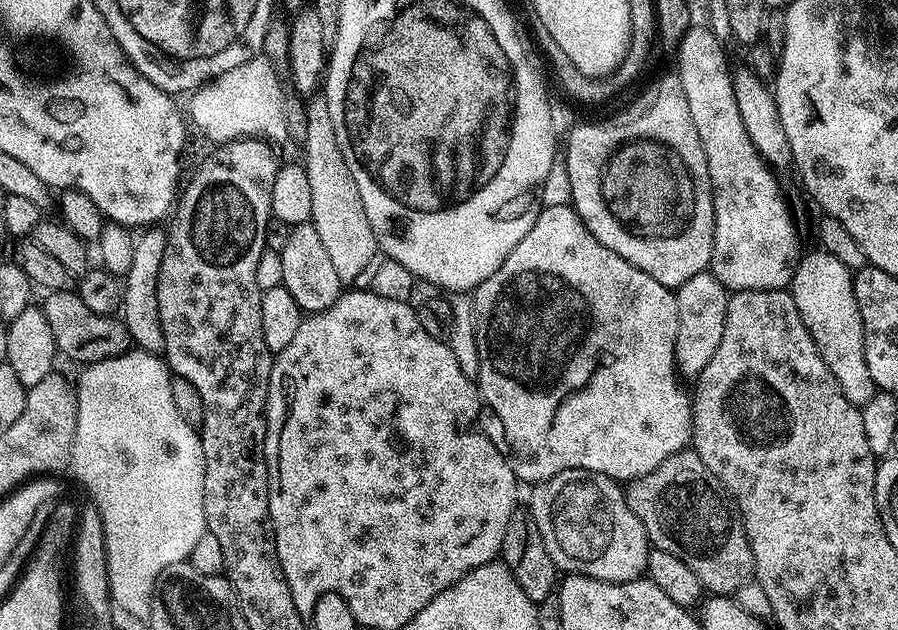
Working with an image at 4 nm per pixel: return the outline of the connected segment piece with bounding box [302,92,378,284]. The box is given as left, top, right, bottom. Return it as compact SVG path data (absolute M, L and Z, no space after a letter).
M320 92L311 93L307 100L304 110L306 124L304 126L302 163L307 170L310 191L313 192L311 223L321 235L321 241L326 247L326 254L329 255L340 282L352 284L355 283L358 274L375 261L378 254L376 239L362 207L358 186L353 182L345 159L342 158L342 152L338 150L337 139L334 136L334 124L330 119L328 100Z

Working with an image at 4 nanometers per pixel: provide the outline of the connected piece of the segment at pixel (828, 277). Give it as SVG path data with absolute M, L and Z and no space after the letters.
M805 251L796 265L790 285L794 306L798 306L798 314L806 330L810 330L810 338L814 338L814 346L818 346L818 354L822 354L822 362L826 362L826 366L830 366L830 374L838 378L842 394L846 394L852 404L863 406L870 402L878 389L866 366L862 314L858 314L858 298L854 298L852 285L854 272L842 266L834 254L815 251Z

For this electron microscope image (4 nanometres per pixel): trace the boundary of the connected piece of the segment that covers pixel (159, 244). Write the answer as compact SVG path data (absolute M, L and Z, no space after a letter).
M153 225L143 229L133 241L133 261L124 273L123 306L120 318L123 320L137 349L148 352L152 356L163 357L166 348L165 334L158 318L158 271L161 270L162 255L168 241L167 229L161 225Z

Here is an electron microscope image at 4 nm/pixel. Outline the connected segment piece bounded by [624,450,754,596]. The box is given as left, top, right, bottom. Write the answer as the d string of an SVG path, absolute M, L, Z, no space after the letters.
M685 450L666 458L666 462L650 470L650 474L631 481L624 497L632 513L642 522L649 545L684 562L701 580L704 590L718 596L726 596L735 593L736 589L741 588L753 575L752 551L744 528L734 522L734 508L724 489L720 487L720 480L714 478L714 474L706 470L706 466L702 466L702 458L698 458L696 452Z

